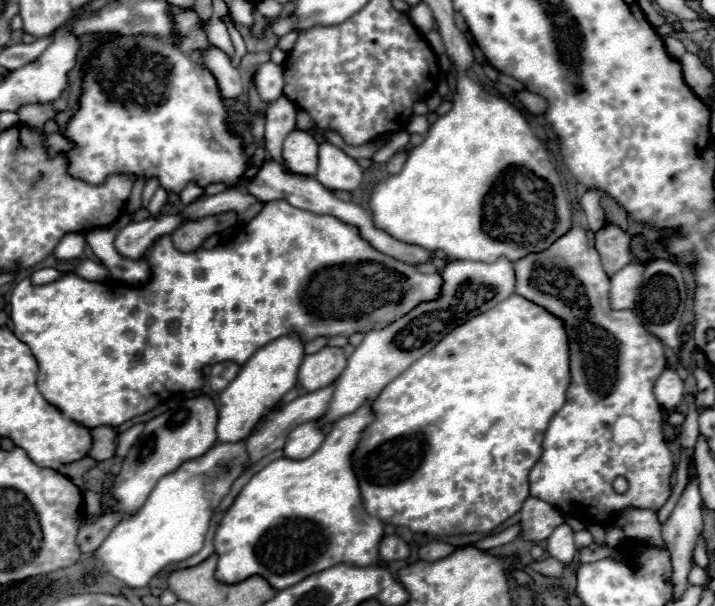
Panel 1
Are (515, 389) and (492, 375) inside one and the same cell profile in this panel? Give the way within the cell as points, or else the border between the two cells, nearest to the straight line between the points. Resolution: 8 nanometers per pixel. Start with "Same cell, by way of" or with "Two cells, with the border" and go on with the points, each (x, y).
Same cell, by way of (507, 378)

